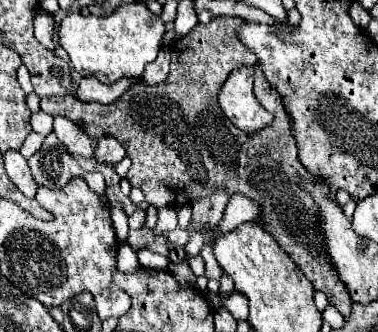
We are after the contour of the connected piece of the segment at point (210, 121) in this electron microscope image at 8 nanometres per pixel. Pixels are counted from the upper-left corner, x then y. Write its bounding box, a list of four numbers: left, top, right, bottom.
[41,17,353,315]

